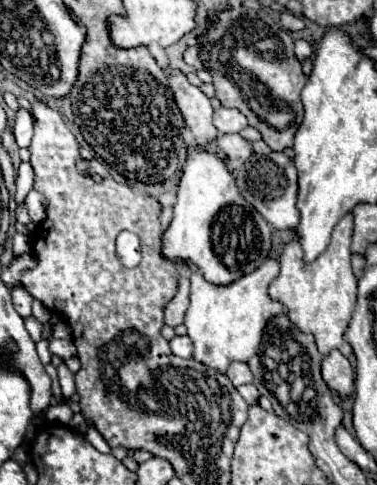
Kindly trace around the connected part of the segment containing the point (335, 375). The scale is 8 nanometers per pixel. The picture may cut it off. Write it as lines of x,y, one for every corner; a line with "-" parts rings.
332,351
324,361
322,361
322,377
330,391
338,393
342,399
348,399
354,391
354,369
350,361
340,353

